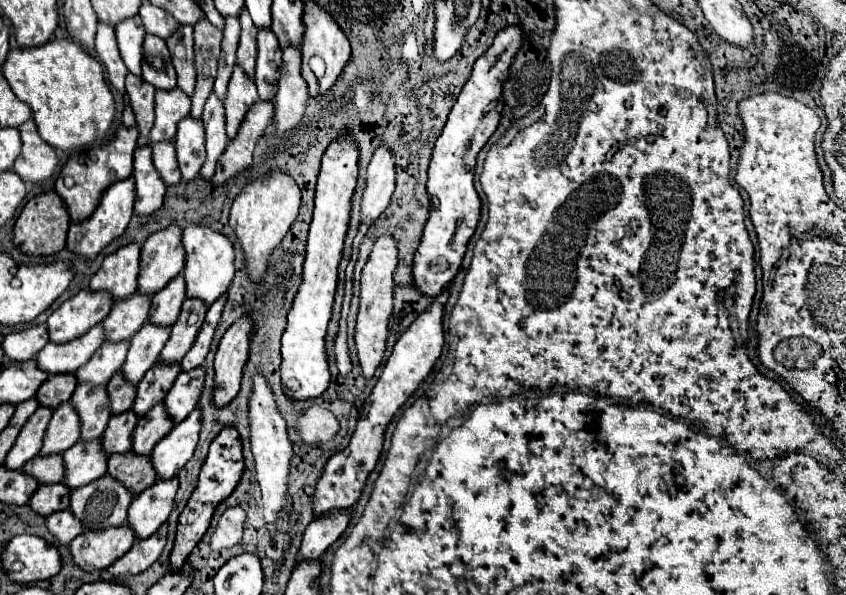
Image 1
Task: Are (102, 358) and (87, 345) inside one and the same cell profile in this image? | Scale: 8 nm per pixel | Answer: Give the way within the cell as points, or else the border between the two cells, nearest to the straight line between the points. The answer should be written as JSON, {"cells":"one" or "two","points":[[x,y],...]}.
{"cells":"two","points":[[75,374],[75,371],[81,365],[87,363],[93,356],[93,353],[106,340]]}

